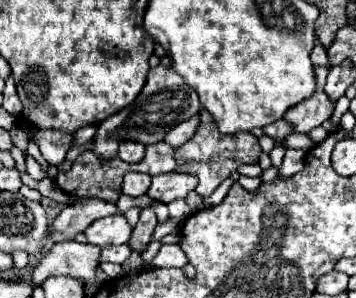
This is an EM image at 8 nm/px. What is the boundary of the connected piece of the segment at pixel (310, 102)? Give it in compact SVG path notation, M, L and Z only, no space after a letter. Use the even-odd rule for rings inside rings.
M330 65L314 67L314 73L316 73L316 91L314 91L314 95L286 111L284 119L294 125L296 133L308 133L314 127L322 125L326 119L330 119L330 115L334 111L334 101L324 91L328 71L330 71Z

